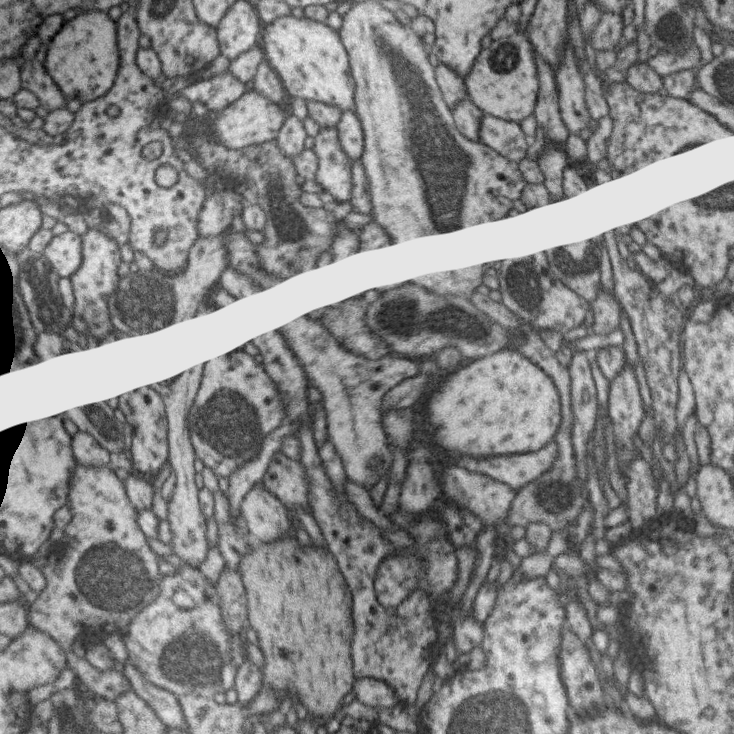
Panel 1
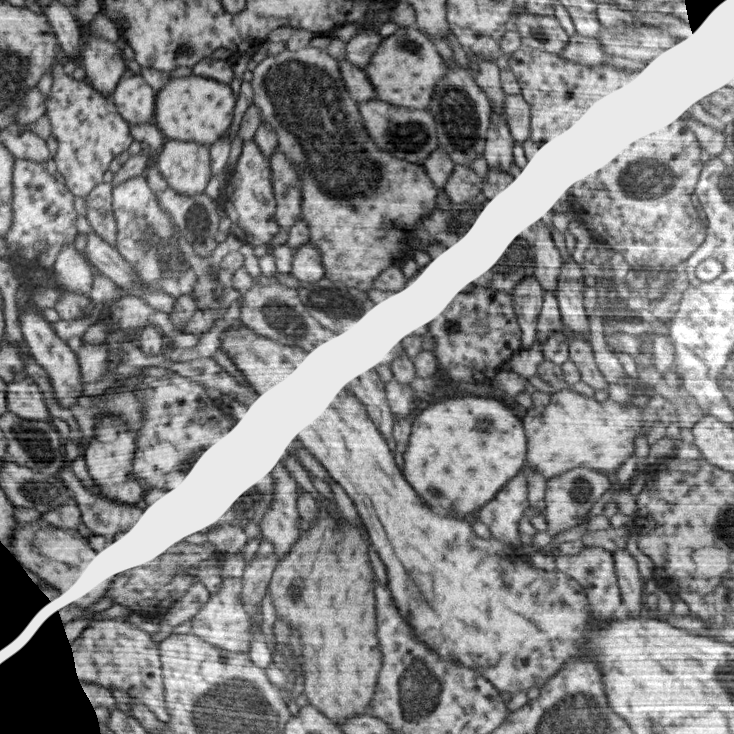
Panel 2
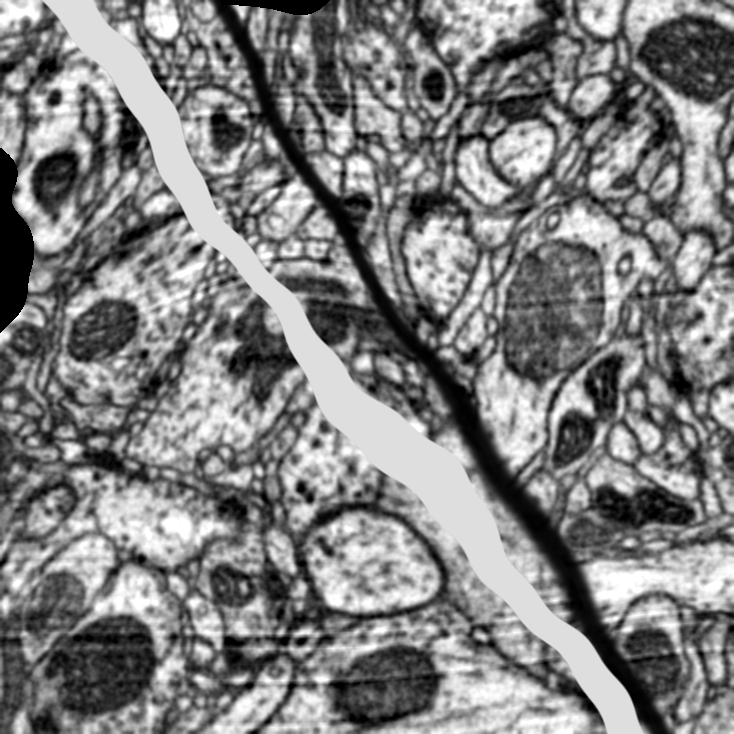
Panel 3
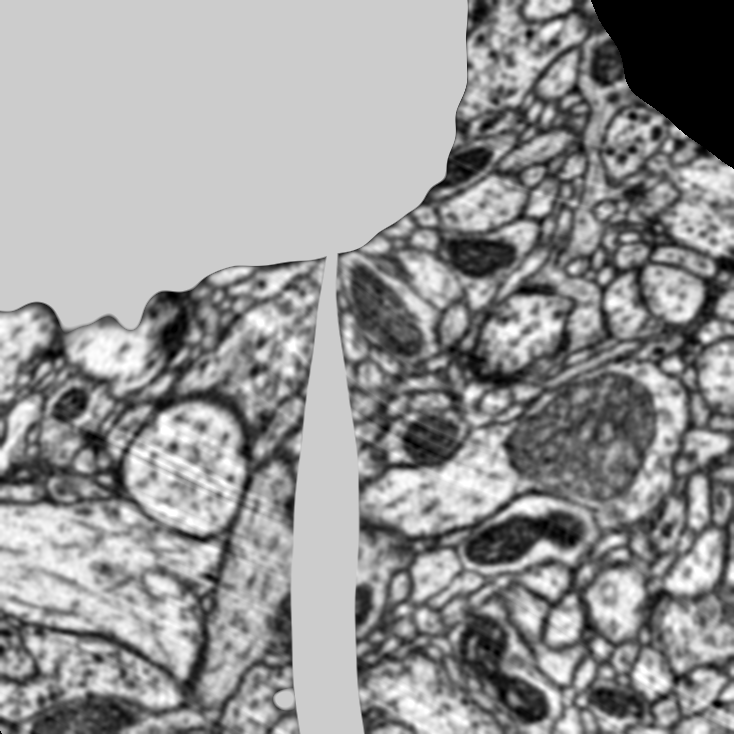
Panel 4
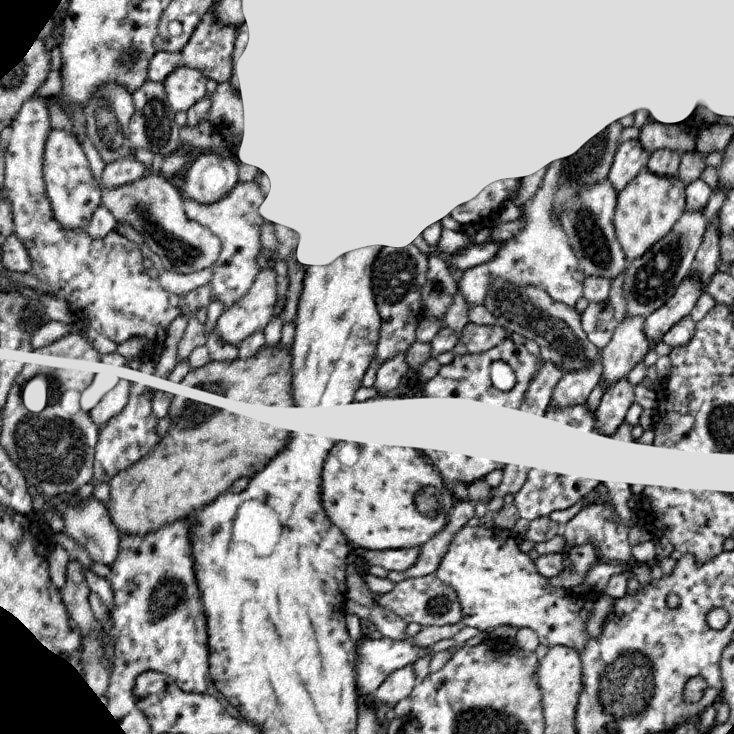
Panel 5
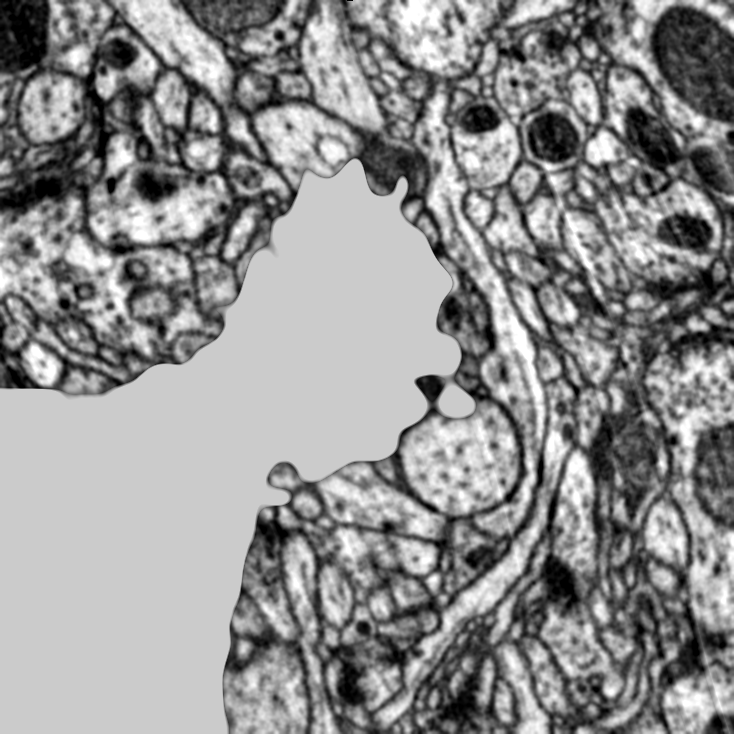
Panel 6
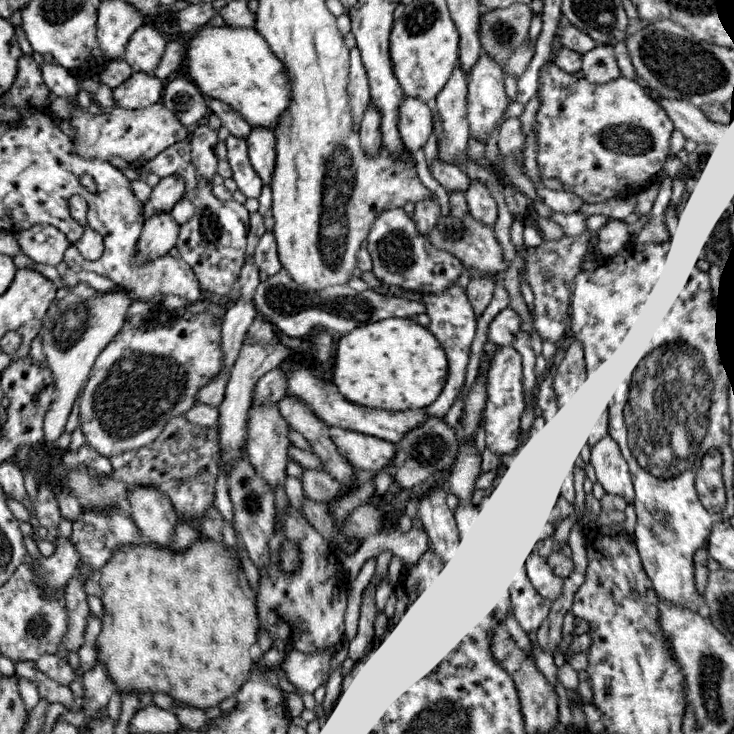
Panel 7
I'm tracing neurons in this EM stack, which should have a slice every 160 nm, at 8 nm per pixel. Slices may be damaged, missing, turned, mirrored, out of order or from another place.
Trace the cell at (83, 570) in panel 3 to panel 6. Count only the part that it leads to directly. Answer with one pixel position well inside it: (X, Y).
(662, 534)

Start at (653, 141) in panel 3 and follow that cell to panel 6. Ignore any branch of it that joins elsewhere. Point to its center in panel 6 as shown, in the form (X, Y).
(126, 60)

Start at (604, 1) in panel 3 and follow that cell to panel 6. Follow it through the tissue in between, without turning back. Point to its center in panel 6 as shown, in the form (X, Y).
(171, 95)

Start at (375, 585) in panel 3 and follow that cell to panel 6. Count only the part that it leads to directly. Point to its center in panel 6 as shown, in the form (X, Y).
(464, 462)

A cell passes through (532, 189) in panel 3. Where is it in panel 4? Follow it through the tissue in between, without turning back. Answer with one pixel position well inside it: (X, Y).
(584, 329)

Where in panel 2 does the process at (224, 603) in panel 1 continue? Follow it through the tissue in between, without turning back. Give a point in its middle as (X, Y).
(257, 574)

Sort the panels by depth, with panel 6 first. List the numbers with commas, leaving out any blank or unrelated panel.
6, 7, 1, 2, 5, 4, 3

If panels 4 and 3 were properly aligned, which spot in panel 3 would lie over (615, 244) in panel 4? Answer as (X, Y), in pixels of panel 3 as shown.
(440, 154)

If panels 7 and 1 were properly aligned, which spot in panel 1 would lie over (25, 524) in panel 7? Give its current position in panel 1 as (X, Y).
(171, 554)

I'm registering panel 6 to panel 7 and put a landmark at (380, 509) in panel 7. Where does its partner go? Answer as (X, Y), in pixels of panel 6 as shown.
(439, 608)

